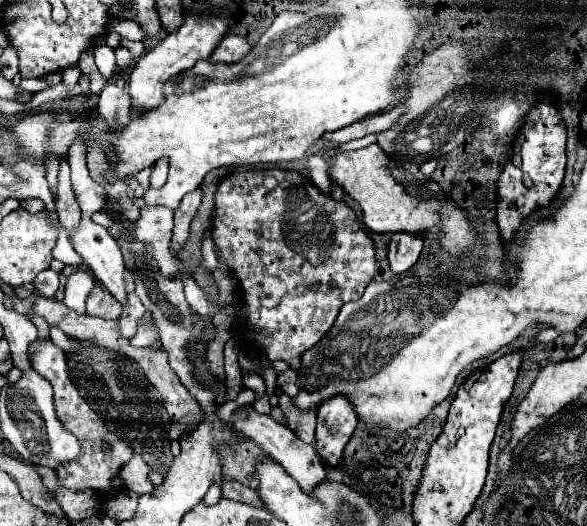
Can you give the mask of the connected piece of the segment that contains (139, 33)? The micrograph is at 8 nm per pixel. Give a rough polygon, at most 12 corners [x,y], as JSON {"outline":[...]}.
{"outline":[[111,21],[107,31],[121,37],[145,39],[145,31],[133,21]]}

